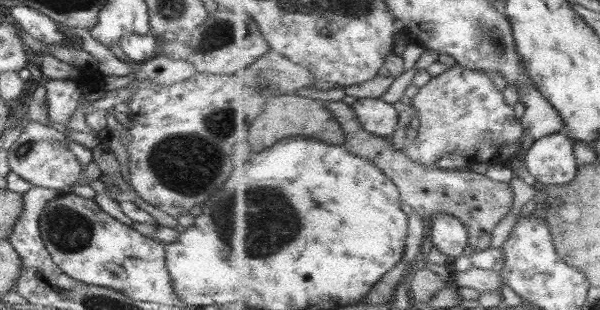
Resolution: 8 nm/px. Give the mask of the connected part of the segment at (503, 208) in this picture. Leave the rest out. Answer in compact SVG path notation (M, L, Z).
M323 101L340 122L346 132L344 147L357 156L371 160L400 188L402 202L408 204L424 220L431 222L441 214L454 214L468 227L468 244L475 252L491 248L493 230L513 208L513 191L509 183L491 180L489 176L477 174L467 167L450 170L439 166L421 166L413 162L402 149L393 146L389 137L382 137L366 131L360 123L356 109L342 101Z

